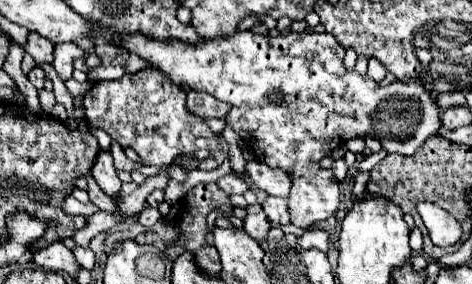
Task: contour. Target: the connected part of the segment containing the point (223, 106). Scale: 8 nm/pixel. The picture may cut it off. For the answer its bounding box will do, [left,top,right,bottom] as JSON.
[186,90,230,120]

